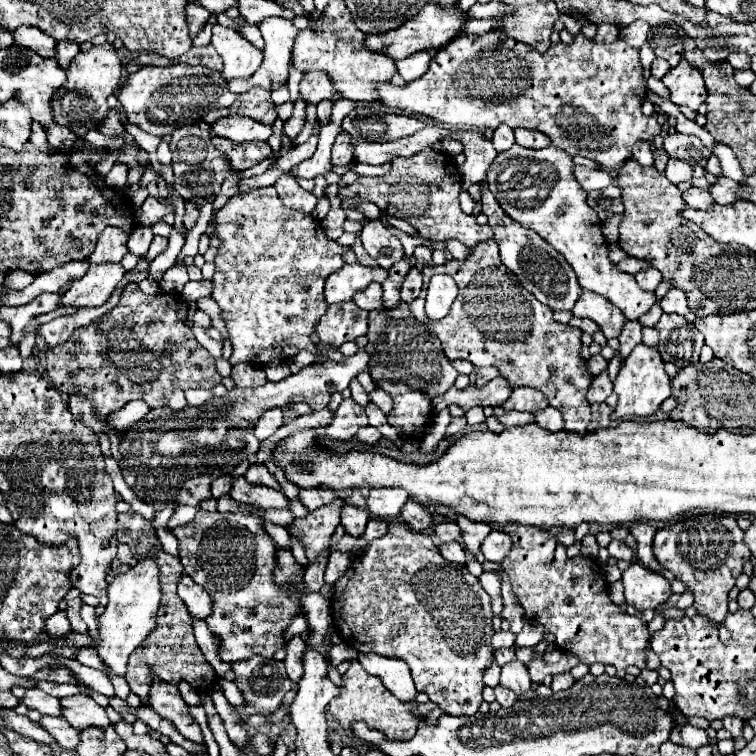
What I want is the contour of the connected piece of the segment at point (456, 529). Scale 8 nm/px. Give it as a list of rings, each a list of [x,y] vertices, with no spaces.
[[[448,520],[448,522],[442,522],[436,526],[436,536],[442,540],[442,542],[452,542],[452,540],[462,540],[462,530],[460,526],[454,522],[454,520]]]

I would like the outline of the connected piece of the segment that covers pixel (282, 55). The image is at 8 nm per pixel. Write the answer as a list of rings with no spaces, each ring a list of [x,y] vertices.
[[[266,18],[258,28],[266,42],[264,62],[248,80],[230,80],[232,92],[242,94],[256,87],[274,92],[288,84],[288,66],[298,28],[294,28],[292,20],[286,18]]]

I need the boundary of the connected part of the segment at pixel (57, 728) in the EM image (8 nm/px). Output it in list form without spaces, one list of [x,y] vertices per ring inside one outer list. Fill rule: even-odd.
[[[42,716],[40,724],[52,734],[52,738],[58,742],[58,746],[62,746],[64,750],[74,750],[74,746],[78,744],[78,736],[80,732],[76,728],[72,728],[64,718],[50,718],[50,716]]]

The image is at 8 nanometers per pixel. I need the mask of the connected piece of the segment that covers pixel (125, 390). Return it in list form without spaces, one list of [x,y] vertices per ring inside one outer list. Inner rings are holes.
[[[128,284],[122,292],[122,298],[118,302],[118,306],[110,312],[106,312],[104,316],[100,316],[96,322],[92,322],[90,326],[82,326],[78,330],[72,332],[72,336],[68,338],[68,342],[60,344],[60,346],[54,346],[48,350],[48,358],[46,358],[46,370],[48,370],[48,376],[50,376],[50,382],[60,390],[60,392],[66,392],[66,394],[72,394],[76,392],[76,388],[80,388],[80,392],[84,392],[84,396],[88,396],[88,400],[92,400],[96,404],[96,416],[108,416],[110,412],[122,408],[126,402],[130,400],[144,400],[150,408],[162,408],[168,404],[168,398],[174,390],[188,390],[188,388],[208,388],[212,390],[216,384],[220,384],[222,376],[218,374],[216,370],[216,364],[214,364],[214,358],[206,352],[206,348],[202,348],[196,338],[194,338],[194,332],[190,326],[186,326],[180,318],[178,318],[178,304],[180,304],[180,298],[176,294],[170,294],[170,292],[164,292],[162,288],[158,290],[158,294],[152,294],[152,296],[146,296],[144,292],[138,290],[136,284]]]

